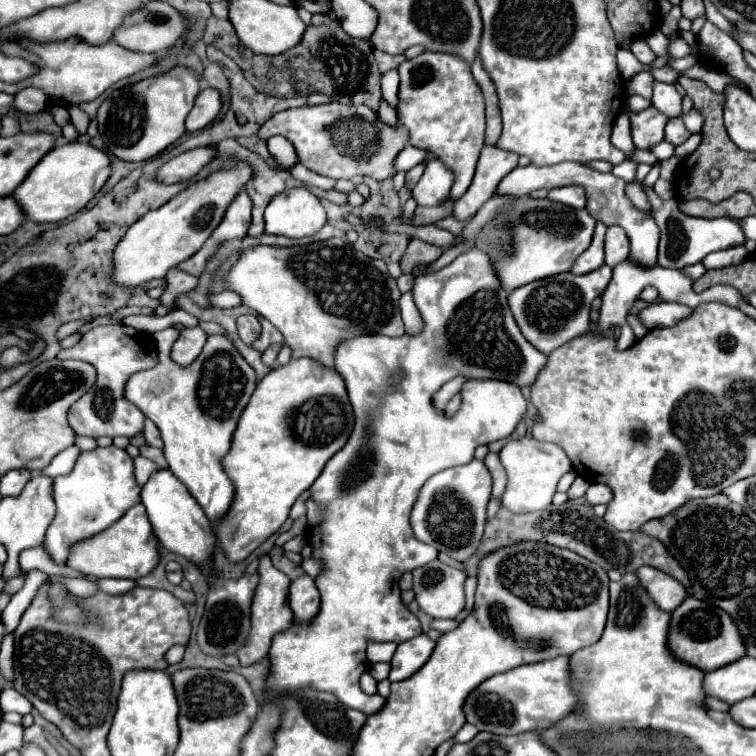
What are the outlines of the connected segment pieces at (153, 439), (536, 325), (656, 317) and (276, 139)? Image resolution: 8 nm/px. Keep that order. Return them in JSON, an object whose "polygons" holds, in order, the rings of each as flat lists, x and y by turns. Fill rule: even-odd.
{"polygons":[[[146,420,146,422,144,422,144,430,142,430,142,434,144,434,144,438,146,438,146,442,148,442,150,446,162,448,160,432,158,432,158,428,156,428,156,426,154,426,150,420]],[[606,264,584,276,576,276,570,272,556,274,520,286,508,296,508,304,524,338,542,354,550,354,562,344,590,332,592,300,606,290,610,280,612,280,612,268,608,268],[540,288,542,288,542,304,540,304]],[[654,302,648,308,644,308,638,316,646,324,646,328,656,328,656,326,672,326,680,318,686,318,692,310,682,306,682,304,666,304,666,302]],[[272,136,268,140,268,150,274,156,274,160,278,164,282,164,284,168,290,168,290,166,294,166,298,162,296,152,294,152,294,146,284,136]]]}

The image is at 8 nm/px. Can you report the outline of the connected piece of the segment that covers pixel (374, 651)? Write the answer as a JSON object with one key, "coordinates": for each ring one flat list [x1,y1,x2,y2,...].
{"coordinates":[[368,644,368,660,374,664,374,662,390,662,392,656,394,656,394,650,396,650,396,644]]}

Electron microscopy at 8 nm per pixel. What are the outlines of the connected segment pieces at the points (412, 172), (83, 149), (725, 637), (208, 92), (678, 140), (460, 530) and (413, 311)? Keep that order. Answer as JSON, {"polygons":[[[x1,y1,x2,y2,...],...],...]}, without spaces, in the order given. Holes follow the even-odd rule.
{"polygons":[[[418,164,418,166,414,166,414,168,410,168,410,170,406,172,406,188,408,188,408,190,412,190,412,188,416,186,416,182,418,182,420,176,422,176,422,172,424,172,424,164]],[[58,144,28,172,26,180,10,194,16,204,22,208,26,220,32,222,60,222,74,212,82,210,96,192,104,186,110,176,110,160,108,154,84,144]],[[688,596,680,604,680,608,672,612,668,628,668,650,676,660,690,664,702,672,718,670,744,656,744,644,740,640,740,634,736,632,736,624,732,624,732,618,726,612,720,612,720,608,692,596]],[[204,88,196,100,194,106,190,110,190,114,186,116,186,132,196,132,206,128,220,112,222,102,220,102,220,94,214,88]],[[682,118,668,120,668,124,666,124,666,140,670,144,674,144,674,146,680,146,682,142,688,140,688,130,686,130]],[[472,460,464,466,454,466,432,476,424,484,410,516,416,538,420,542,436,546,454,560,464,562,468,556,474,554,474,550,480,544,486,522,486,506,490,500,490,488,492,488,492,478,482,460],[454,496,470,508,472,514,468,514,468,520,464,520,464,514,454,514]],[[406,292,402,294,400,298,400,310,402,310,402,320,404,320,404,326,406,326,406,332,420,332,422,328,422,320,420,320,420,314,418,314,418,308,412,300,412,292]]]}

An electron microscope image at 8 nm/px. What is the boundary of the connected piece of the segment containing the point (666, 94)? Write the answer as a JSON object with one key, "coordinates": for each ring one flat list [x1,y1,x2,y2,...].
{"coordinates":[[656,82,654,84,654,96,652,96,652,106,660,110,668,118,678,118,682,116,682,96,676,92,674,84,664,84]]}

